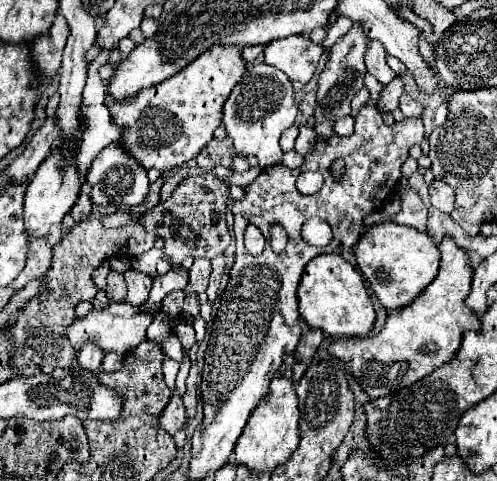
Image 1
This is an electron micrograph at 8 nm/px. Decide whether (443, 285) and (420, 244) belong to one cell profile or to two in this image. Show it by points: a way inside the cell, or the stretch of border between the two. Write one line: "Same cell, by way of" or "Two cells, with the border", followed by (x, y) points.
Two cells, with the border (388, 312), (404, 309), (407, 305), (410, 305), (435, 280), (440, 265), (439, 244)

